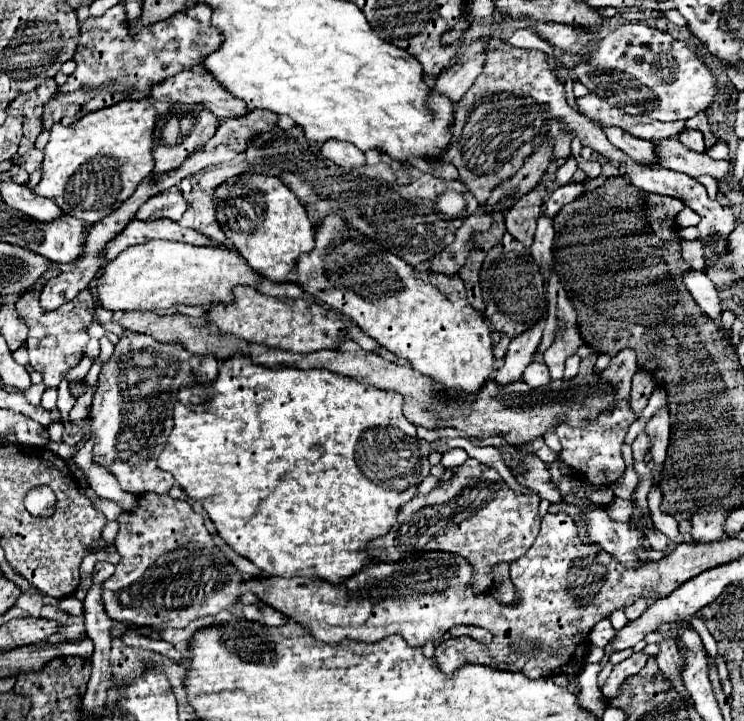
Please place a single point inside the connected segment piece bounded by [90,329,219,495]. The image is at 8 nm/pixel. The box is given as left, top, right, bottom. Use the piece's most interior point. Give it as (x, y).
(131, 416)

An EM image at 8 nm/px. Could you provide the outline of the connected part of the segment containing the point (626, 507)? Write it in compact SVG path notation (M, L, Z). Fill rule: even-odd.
M614 499L610 505L608 505L608 515L614 519L614 521L628 521L630 515L632 515L632 501L624 501L624 499Z

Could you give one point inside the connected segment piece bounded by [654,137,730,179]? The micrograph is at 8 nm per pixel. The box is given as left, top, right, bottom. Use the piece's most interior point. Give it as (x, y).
(672, 154)

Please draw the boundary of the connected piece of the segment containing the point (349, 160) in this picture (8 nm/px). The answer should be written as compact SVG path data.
M326 141L322 145L322 155L344 169L358 169L366 165L364 153L346 141Z

